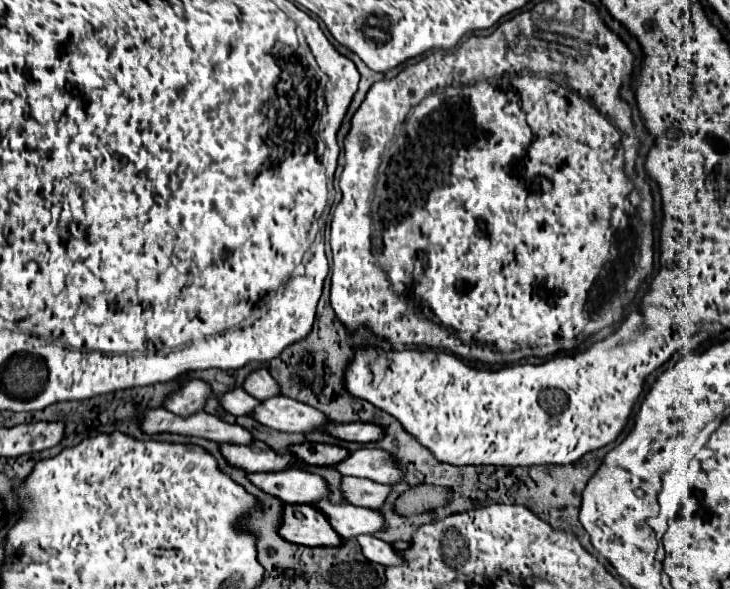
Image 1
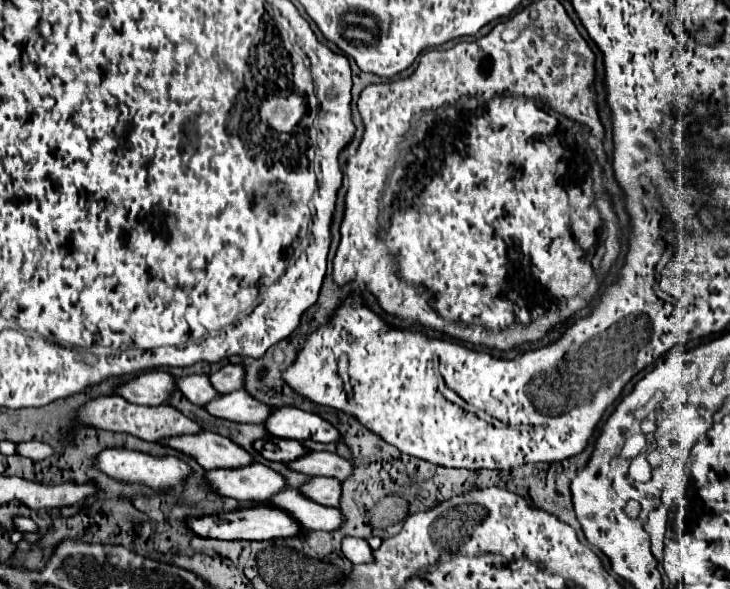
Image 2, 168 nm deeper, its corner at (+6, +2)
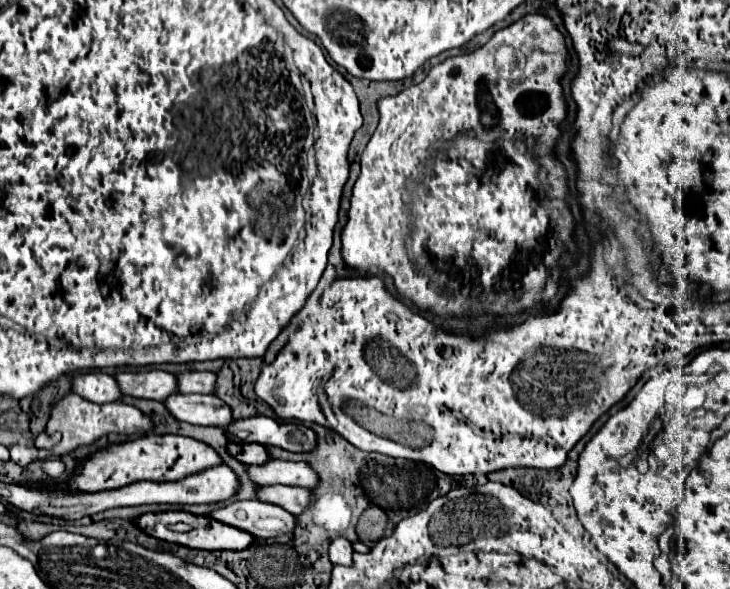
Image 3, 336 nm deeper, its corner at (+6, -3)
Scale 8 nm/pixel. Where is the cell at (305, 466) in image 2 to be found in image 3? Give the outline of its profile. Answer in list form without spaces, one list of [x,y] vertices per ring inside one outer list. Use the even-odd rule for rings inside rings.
[[[271,459],[265,465],[251,465],[249,475],[257,485],[301,485],[315,489],[319,485],[317,471],[307,461]]]

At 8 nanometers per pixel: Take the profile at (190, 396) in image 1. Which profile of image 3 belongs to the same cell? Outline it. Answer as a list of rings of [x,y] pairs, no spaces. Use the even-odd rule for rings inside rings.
[[[87,373],[73,379],[73,393],[83,395],[95,403],[117,403],[123,401],[123,391],[115,377],[105,373]]]

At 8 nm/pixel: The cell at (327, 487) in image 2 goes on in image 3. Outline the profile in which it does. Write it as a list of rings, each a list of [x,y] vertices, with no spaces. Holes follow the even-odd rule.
[[[271,485],[271,487],[261,487],[257,493],[257,499],[275,503],[295,515],[301,515],[311,503],[311,489],[289,487],[289,485]]]

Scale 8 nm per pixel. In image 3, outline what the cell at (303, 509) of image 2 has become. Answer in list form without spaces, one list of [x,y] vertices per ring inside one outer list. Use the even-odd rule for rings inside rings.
[[[259,499],[233,501],[223,509],[211,513],[213,519],[239,527],[259,539],[287,535],[297,527],[297,517],[279,505],[265,503]]]

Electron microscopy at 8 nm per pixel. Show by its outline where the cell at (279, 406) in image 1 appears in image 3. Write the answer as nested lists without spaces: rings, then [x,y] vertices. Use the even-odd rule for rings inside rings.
[[[171,395],[165,407],[179,421],[193,425],[213,425],[227,427],[233,423],[231,407],[217,395]]]

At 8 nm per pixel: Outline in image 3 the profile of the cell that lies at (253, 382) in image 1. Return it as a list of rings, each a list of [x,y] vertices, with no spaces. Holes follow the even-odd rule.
[[[183,373],[177,379],[181,393],[211,393],[217,389],[215,373]]]

